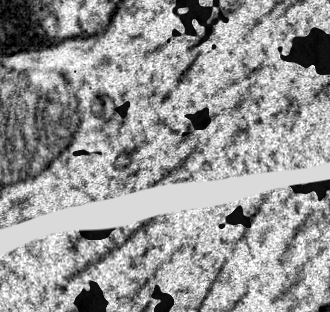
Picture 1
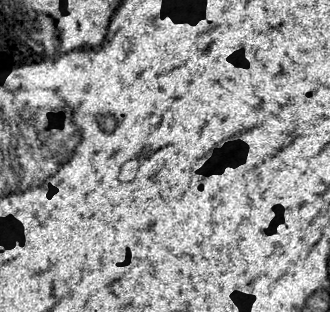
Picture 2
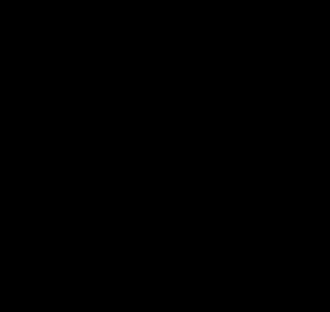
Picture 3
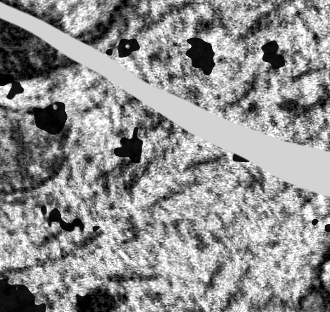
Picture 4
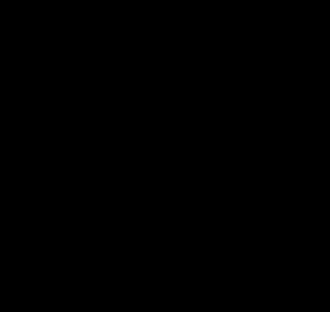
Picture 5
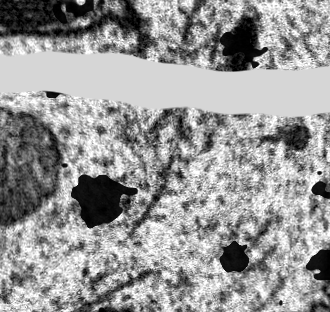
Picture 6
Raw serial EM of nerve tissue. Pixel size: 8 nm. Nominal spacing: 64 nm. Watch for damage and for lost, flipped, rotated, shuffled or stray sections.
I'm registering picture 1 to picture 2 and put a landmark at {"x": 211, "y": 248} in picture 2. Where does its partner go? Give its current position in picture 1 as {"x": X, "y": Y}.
{"x": 211, "y": 255}

